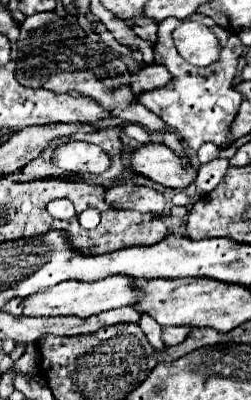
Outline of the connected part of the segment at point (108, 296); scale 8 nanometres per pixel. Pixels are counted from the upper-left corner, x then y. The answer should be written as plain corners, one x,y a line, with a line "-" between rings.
114,275
114,277
106,277
102,281
94,281
94,283
82,283
82,281
64,281
58,283
50,289
38,291
30,297
24,299
24,315
26,317
66,317
66,315
74,315
80,319
88,319
92,315
98,315
102,311
110,311
110,309
118,309
124,305
134,305
140,291
132,287
130,277
124,275

